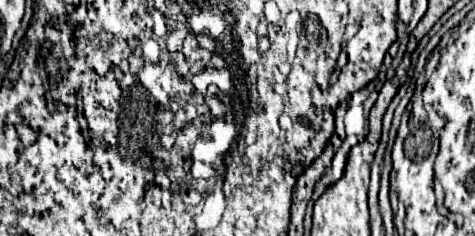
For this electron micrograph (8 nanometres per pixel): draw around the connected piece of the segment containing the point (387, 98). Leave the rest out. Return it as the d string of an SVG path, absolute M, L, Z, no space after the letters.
M387 80L378 94L378 98L369 114L369 123L382 123L389 104L397 93L397 84L394 80Z

